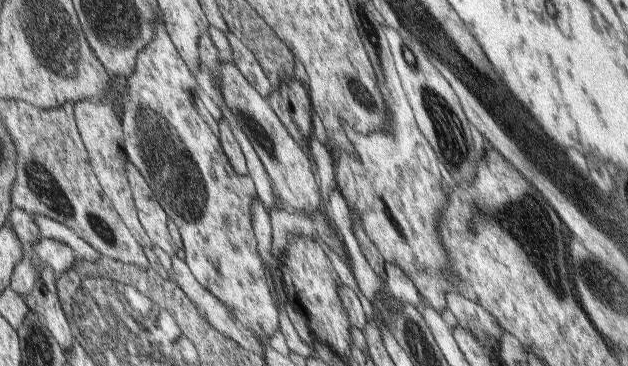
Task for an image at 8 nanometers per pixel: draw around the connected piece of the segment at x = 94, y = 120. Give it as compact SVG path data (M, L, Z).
M84 100L73 103L75 106L75 115L77 127L81 131L81 137L85 141L85 147L88 150L91 163L96 169L97 177L100 179L102 189L113 202L114 209L124 219L125 224L135 235L142 246L152 247L150 239L146 237L146 232L140 223L134 197L130 189L128 177L126 177L126 161L128 161L124 144L124 128L118 115L114 110L114 104L101 102L98 100Z

